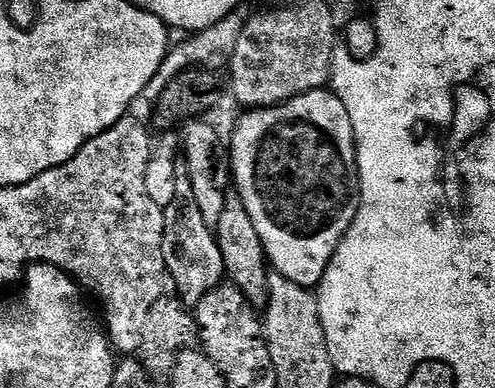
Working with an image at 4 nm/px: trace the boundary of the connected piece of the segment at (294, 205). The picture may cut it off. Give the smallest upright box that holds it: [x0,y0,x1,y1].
[228,90,362,289]

